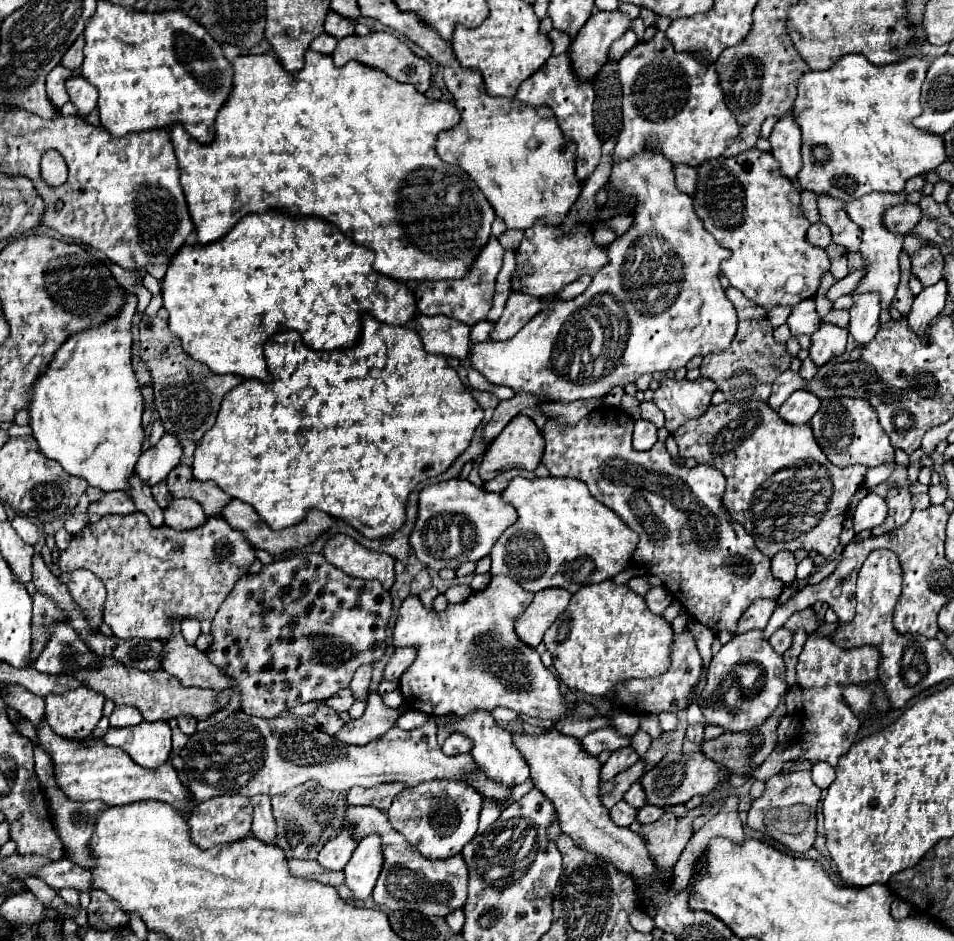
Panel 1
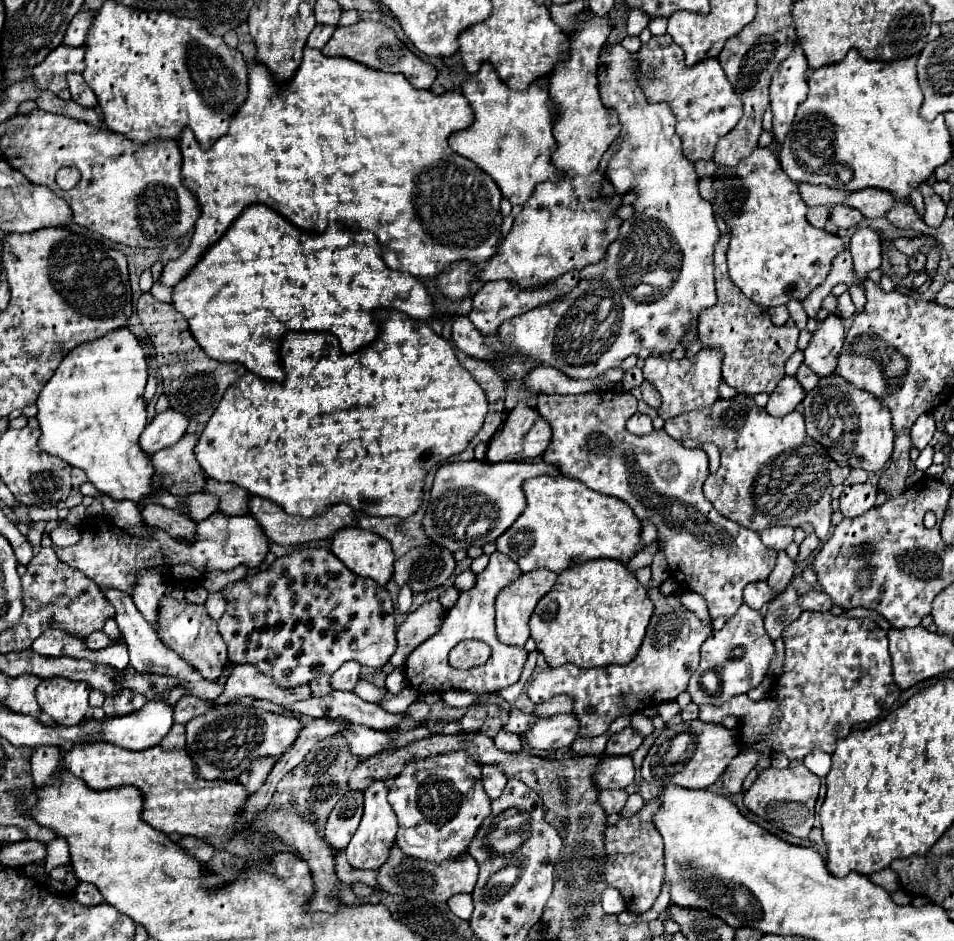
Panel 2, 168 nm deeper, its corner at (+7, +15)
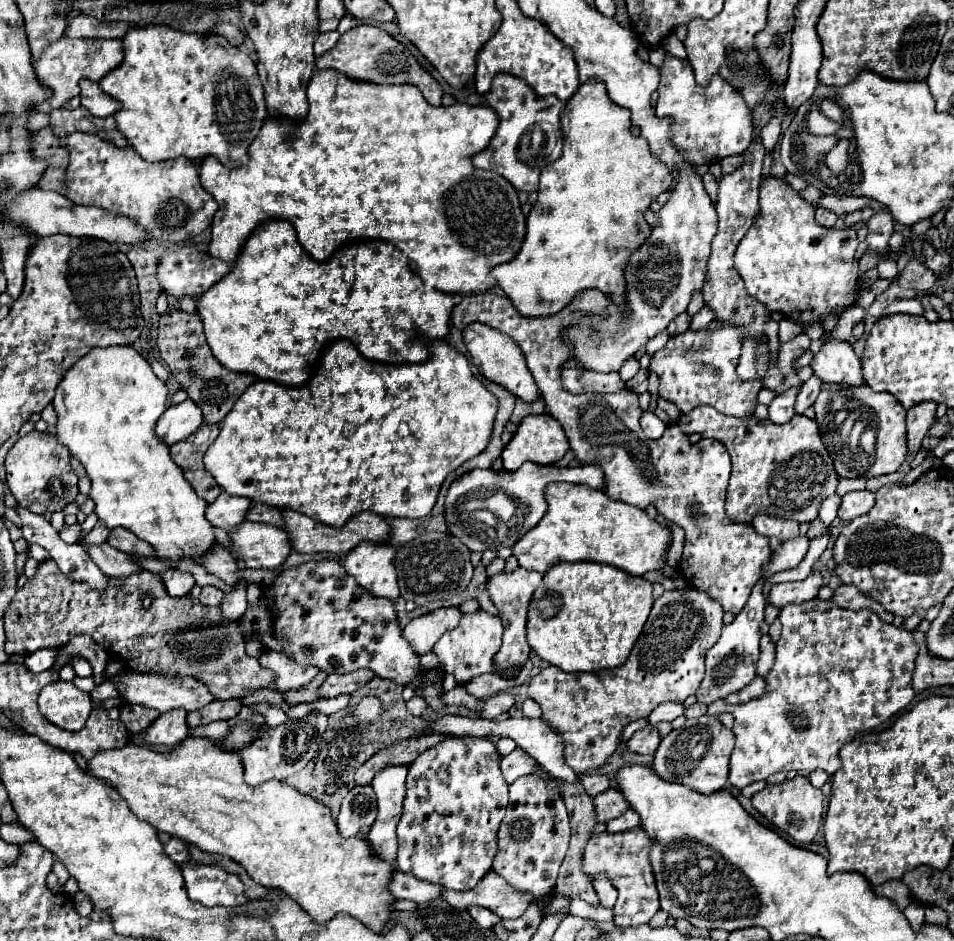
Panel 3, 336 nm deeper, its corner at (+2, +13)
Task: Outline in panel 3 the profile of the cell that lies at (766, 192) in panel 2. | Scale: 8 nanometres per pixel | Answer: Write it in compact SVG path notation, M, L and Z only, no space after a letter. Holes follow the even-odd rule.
M766 176L760 182L760 212L754 218L750 230L742 238L734 254L734 268L746 284L746 292L762 302L768 312L782 312L788 318L808 326L820 322L826 314L838 312L842 306L854 302L852 292L856 288L858 262L856 262L856 230L854 228L824 228L814 220L814 206L806 202L786 180Z

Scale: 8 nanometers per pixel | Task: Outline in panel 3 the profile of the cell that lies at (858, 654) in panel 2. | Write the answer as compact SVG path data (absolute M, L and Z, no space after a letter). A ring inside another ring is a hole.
M814 598L804 604L782 608L778 618L782 622L782 634L776 642L774 668L766 676L766 694L738 706L726 704L724 700L708 706L710 716L732 712L736 720L736 748L730 758L730 784L738 790L756 780L766 780L774 772L812 772L822 768L828 774L834 774L840 768L838 750L846 742L850 742L858 732L884 724L890 716L904 710L916 694L910 678L918 646L914 646L910 632L882 622L876 612L850 612L830 606L830 600Z

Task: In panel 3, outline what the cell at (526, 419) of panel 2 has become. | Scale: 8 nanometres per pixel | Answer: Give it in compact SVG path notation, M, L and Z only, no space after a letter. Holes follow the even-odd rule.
M528 414L502 452L504 470L518 470L524 462L554 464L568 450L568 438L550 414Z

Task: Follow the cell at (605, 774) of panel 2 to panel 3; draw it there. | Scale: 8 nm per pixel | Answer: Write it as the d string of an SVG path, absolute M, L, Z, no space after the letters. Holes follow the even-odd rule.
M602 772L584 776L580 782L582 782L582 786L586 788L586 792L590 796L596 796L596 794L600 794L600 792L604 792L604 790L608 790L612 786L612 778L608 774L602 774Z

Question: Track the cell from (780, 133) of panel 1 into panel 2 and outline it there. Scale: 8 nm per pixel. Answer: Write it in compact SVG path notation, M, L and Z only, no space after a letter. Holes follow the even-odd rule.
M795 42L791 56L787 56L771 80L771 110L773 110L773 134L779 142L785 140L799 104L807 96L807 72L809 64L805 52Z

